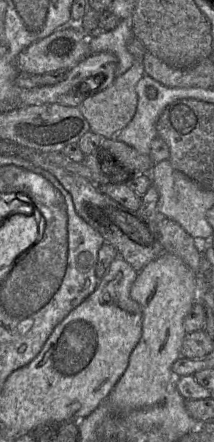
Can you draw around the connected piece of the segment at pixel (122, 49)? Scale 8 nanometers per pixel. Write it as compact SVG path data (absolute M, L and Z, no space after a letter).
M128 17L121 20L113 30L99 30L89 36L89 54L110 52L117 57L117 76L127 72L134 62L133 55L128 51L128 43L135 37L132 27L133 21Z

